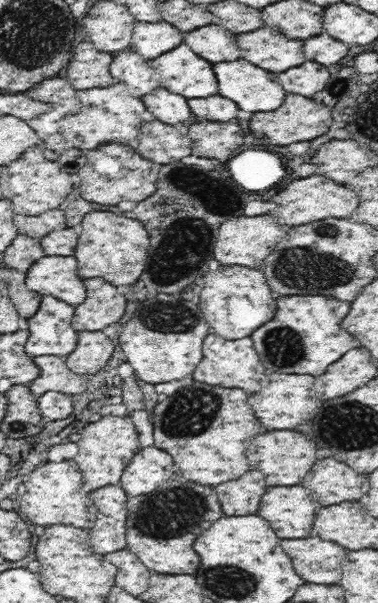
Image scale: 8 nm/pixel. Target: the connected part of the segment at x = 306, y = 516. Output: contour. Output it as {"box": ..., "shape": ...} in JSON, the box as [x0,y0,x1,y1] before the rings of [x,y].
{"box":[257,486,320,538],"shape":[[[305,486],[267,487],[257,514],[265,518],[278,538],[312,536],[320,505]]]}

